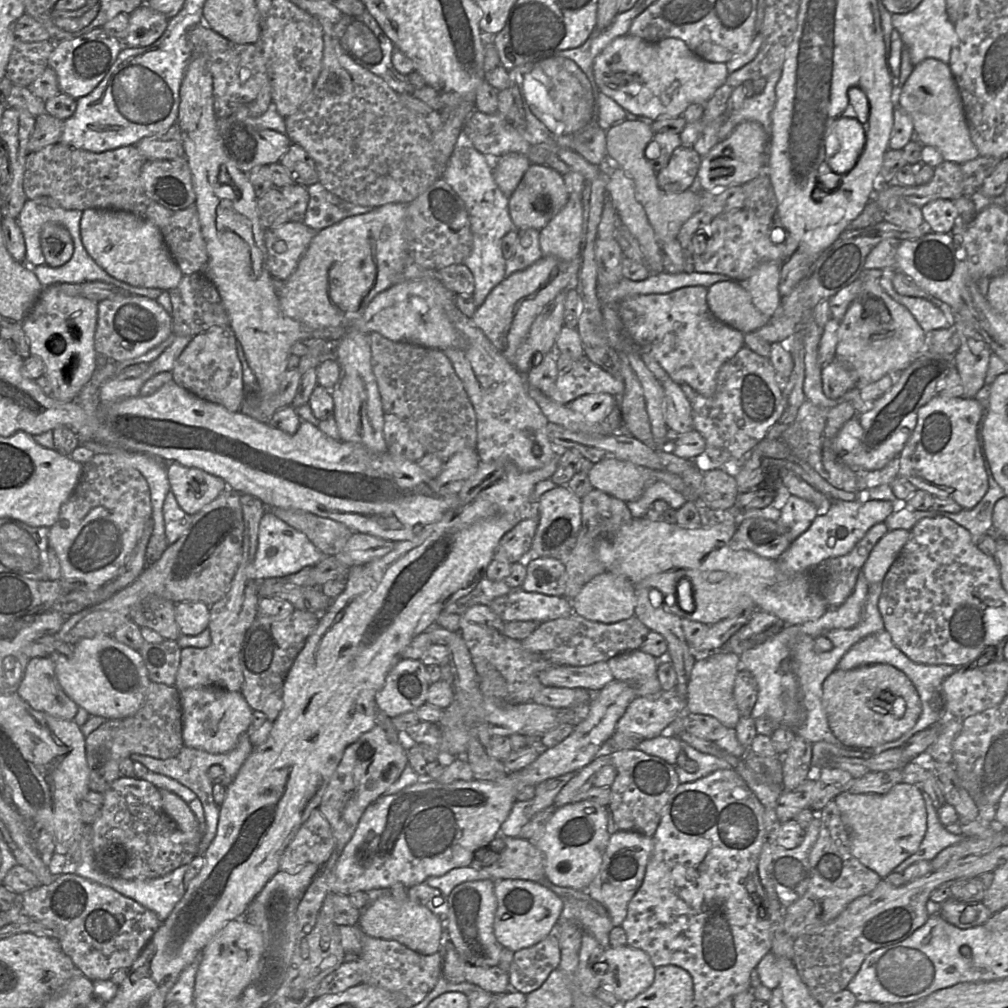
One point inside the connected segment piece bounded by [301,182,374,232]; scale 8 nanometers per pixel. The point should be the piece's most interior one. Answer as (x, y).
(324, 209)

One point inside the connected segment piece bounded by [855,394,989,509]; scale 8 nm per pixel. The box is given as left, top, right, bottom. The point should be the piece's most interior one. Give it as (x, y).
(943, 456)

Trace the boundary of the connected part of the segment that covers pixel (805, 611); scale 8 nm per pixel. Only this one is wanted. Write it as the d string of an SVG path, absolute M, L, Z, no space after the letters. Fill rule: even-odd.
M714 510L714 512L717 517L717 522L712 526L701 526L697 529L682 528L676 523L668 524L663 522L659 517L644 516L640 518L632 518L630 522L621 526L617 531L615 531L608 541L602 541L598 548L598 559L605 565L605 569L607 572L626 577L632 583L636 591L641 588L657 589L663 596L666 608L679 618L699 622L705 625L716 624L730 616L733 616L737 613L742 613L746 610L764 611L773 614L777 616L780 620L782 620L783 623L786 625L802 625L806 622L817 620L825 613L827 605L819 592L818 585L814 578L812 570L796 574L790 578L782 578L779 575L776 560L760 557L759 555L749 550L734 549L731 546L731 539L733 538L737 530L735 516L727 511ZM683 579L687 579L691 584L691 597L692 602L694 604L694 610L691 613L684 611L680 607L679 600L676 595L677 585Z

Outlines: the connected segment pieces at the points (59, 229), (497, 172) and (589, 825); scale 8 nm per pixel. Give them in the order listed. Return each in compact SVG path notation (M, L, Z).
M47 223L40 235L42 253L46 264L60 267L71 259L74 245L69 231L61 224Z
M510 152L497 158L493 164L493 178L503 194L510 197L516 190L530 161L522 154Z
M590 801L567 804L555 811L543 834L532 842L542 853L545 877L554 885L586 891L595 878L608 846L608 807Z

